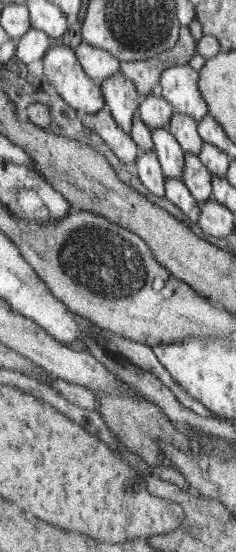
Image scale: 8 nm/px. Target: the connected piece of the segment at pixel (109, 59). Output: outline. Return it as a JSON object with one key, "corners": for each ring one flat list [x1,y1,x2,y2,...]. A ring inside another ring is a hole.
{"corners":[[82,41,74,49,82,68,95,81,100,83,106,77,120,72,120,62,107,50,99,49]]}

